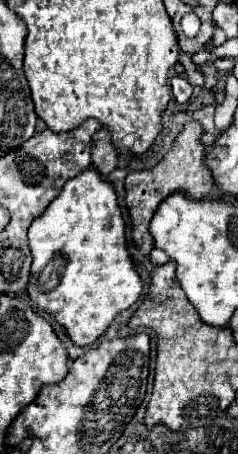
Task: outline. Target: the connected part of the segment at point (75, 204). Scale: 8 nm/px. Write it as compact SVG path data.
M92 166L66 182L46 212L32 222L28 244L32 266L26 294L38 310L48 312L64 328L76 346L94 344L110 322L140 298L142 280L126 248L116 192Z

